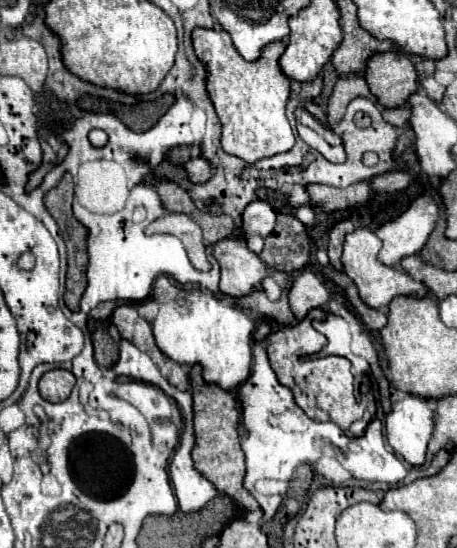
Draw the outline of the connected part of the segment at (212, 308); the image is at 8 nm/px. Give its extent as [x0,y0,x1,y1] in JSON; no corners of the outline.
[152,276,254,390]

